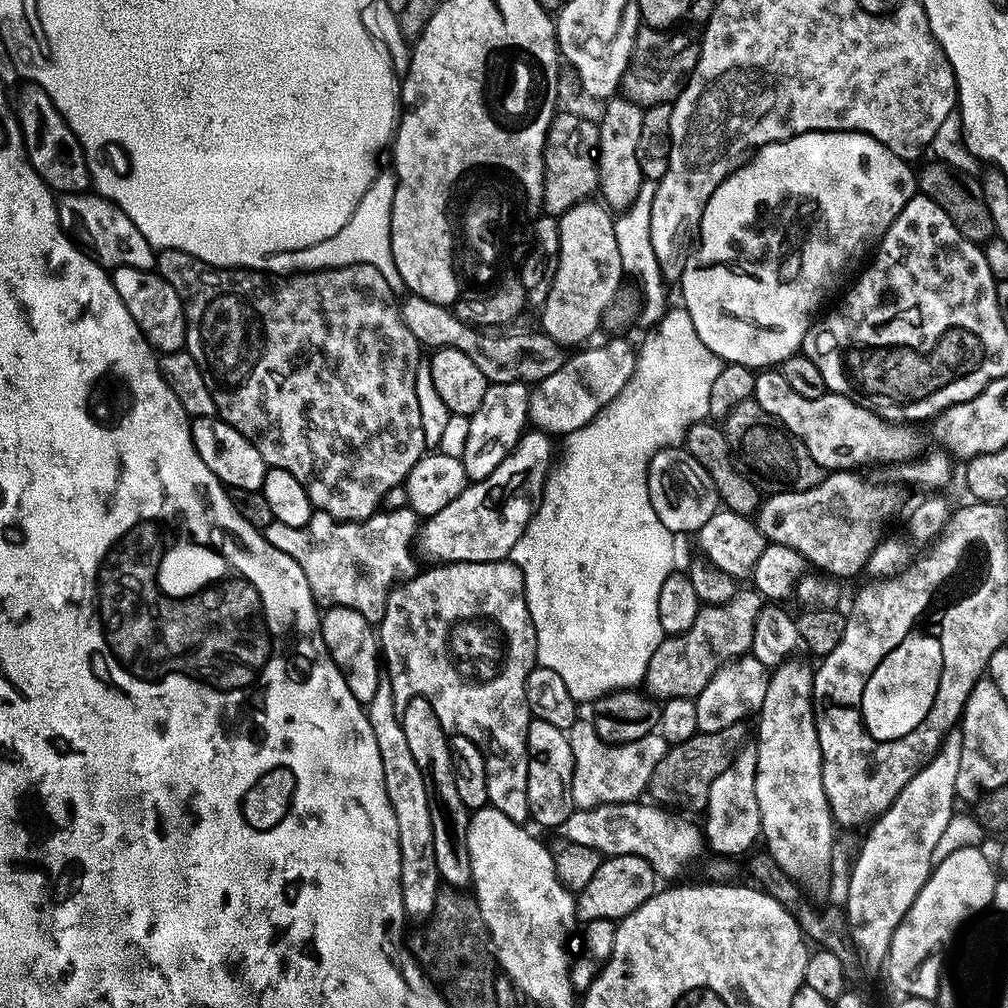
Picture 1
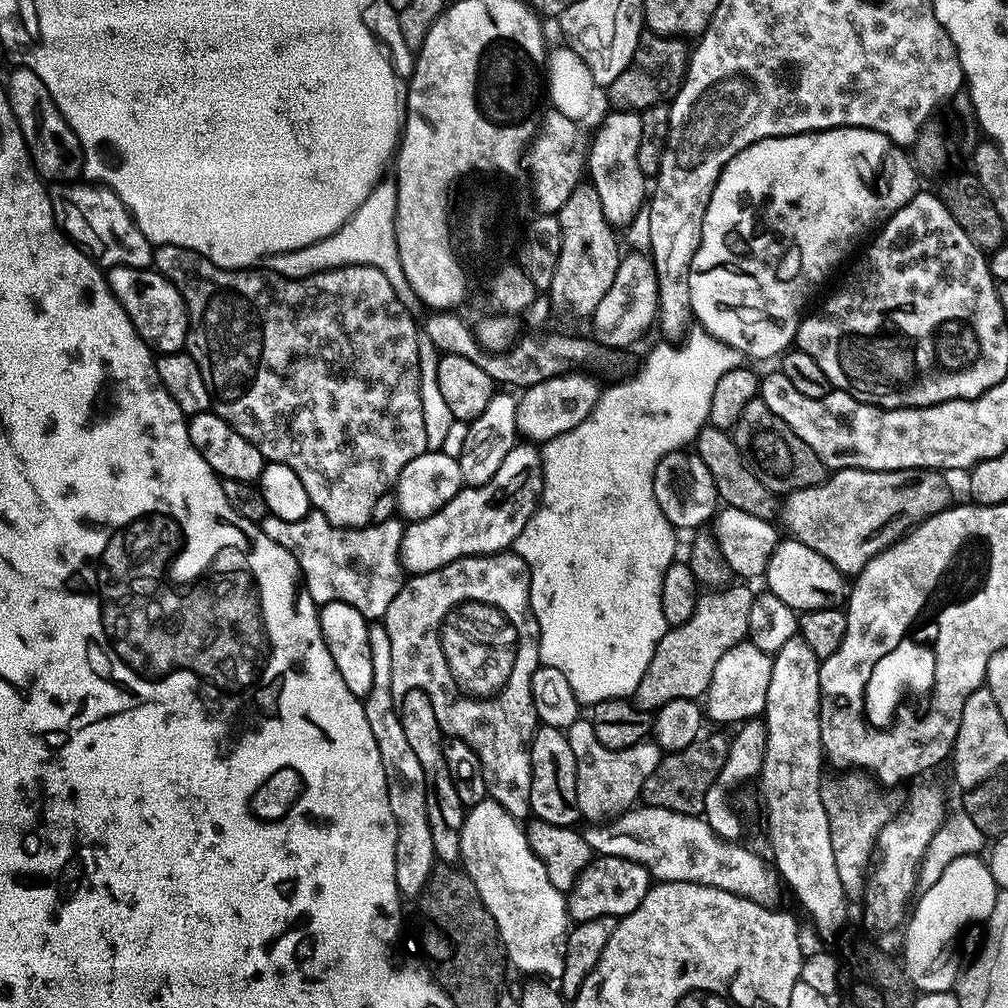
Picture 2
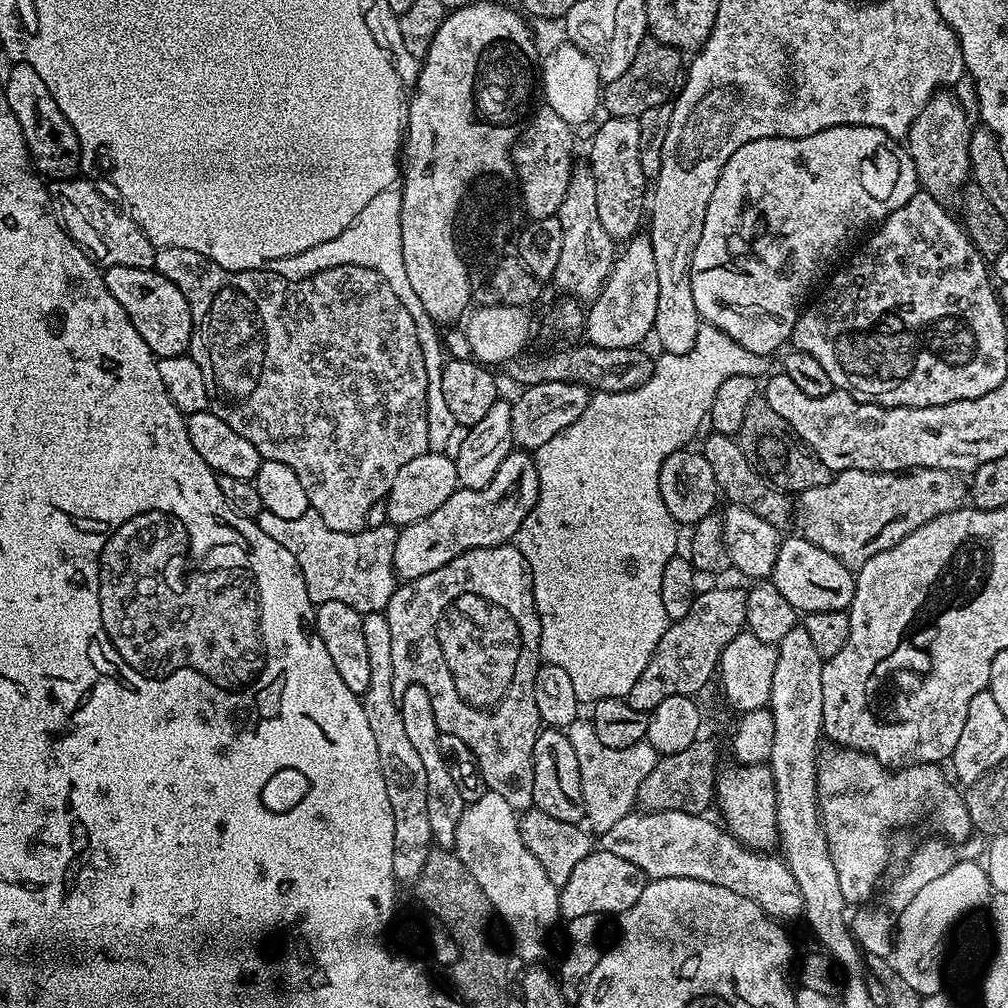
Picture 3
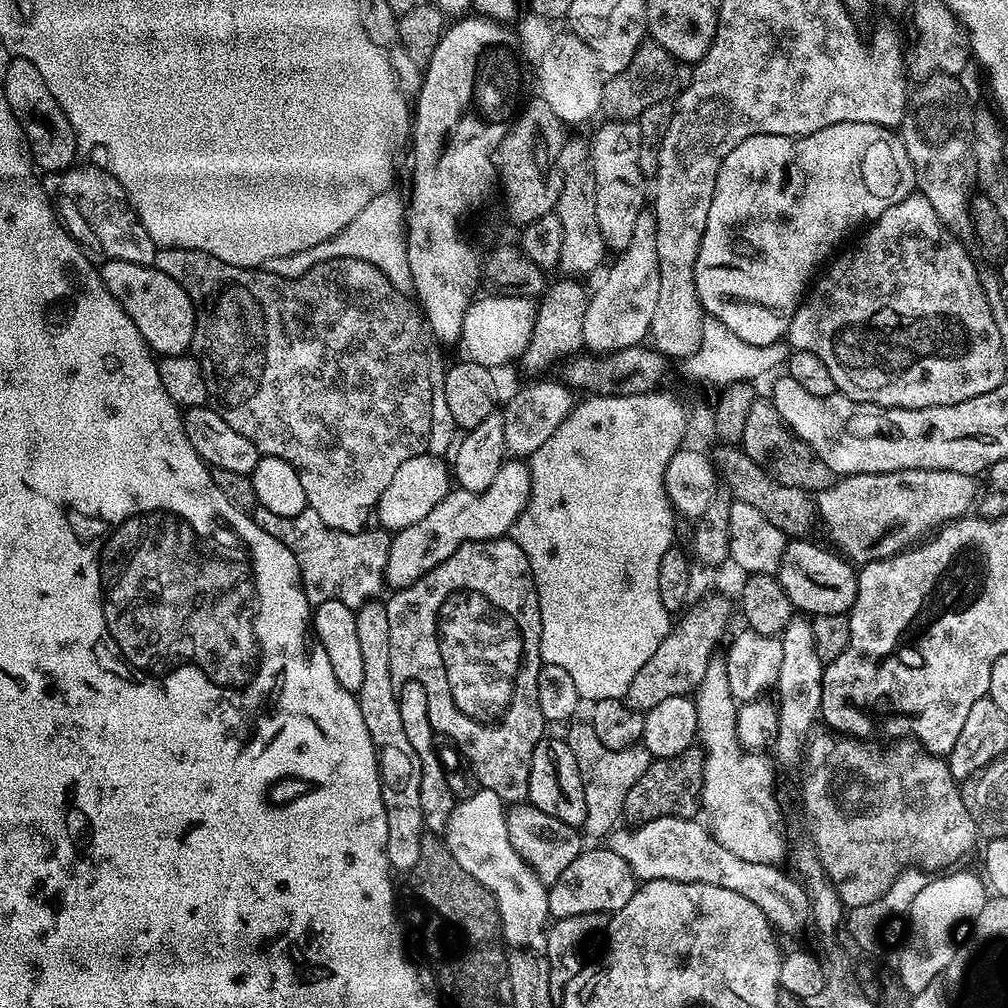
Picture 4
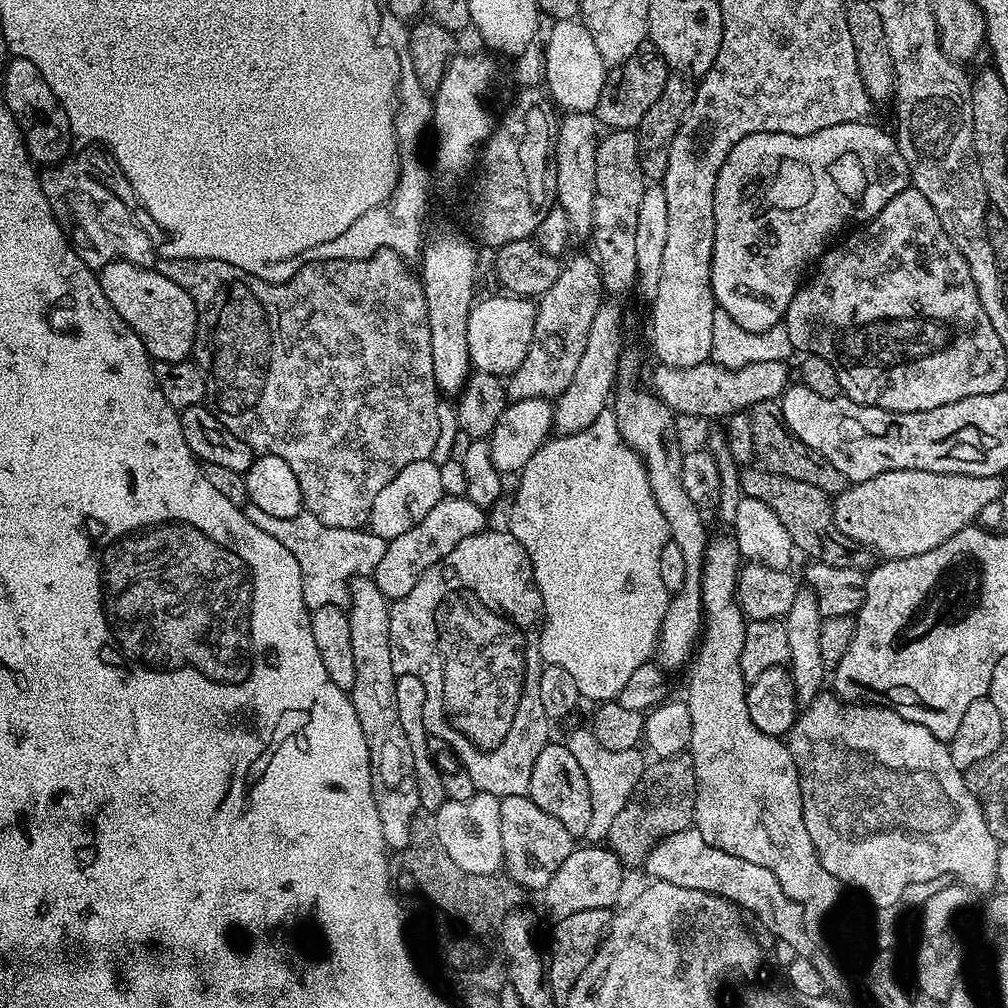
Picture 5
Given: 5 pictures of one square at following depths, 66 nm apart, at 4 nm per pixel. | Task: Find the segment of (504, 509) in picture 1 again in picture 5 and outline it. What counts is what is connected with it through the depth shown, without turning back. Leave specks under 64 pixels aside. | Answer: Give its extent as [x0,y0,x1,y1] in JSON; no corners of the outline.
[374,496,485,602]

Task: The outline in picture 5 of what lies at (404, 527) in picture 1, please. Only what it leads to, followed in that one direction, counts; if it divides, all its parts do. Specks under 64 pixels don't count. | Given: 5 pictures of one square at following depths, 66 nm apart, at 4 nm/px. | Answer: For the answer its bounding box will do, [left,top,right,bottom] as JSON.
[243,502,386,610]

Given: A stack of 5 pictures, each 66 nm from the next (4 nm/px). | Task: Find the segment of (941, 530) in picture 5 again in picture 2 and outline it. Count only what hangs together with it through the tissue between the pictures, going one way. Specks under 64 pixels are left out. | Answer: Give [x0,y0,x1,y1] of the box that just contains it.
[782,468,950,574]

